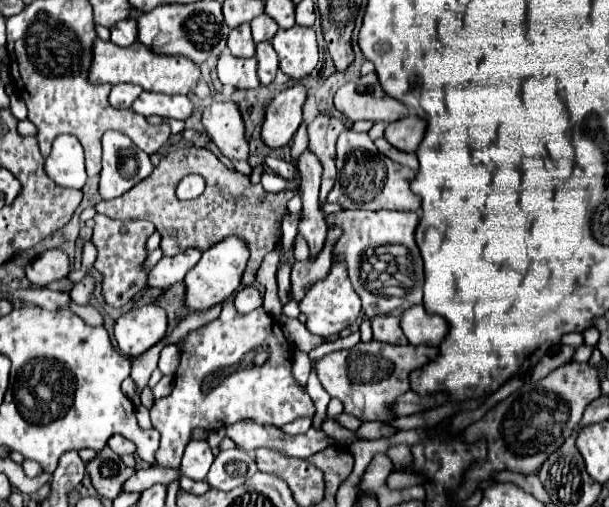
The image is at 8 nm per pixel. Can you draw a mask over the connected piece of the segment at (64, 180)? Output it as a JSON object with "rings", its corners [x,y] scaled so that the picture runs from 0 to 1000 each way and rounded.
{"rings":[[[95,266],[76,314],[76,341],[99,369],[135,373],[141,361],[138,294],[122,266]]]}

